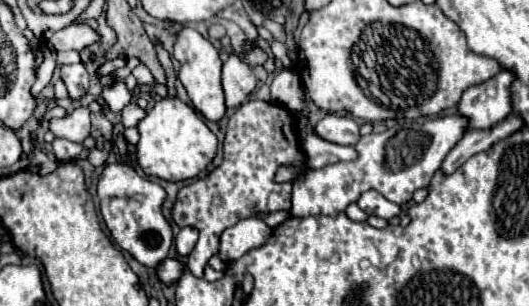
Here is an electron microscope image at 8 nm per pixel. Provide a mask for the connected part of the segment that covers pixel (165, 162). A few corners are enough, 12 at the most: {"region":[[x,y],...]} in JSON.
{"region":[[181,99],[137,125],[137,161],[165,181],[197,177],[217,137]]}

